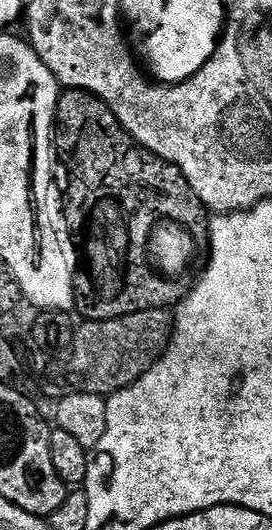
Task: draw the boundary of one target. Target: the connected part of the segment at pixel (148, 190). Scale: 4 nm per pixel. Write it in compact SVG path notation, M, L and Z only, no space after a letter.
M65 89L61 93L58 104L56 105L56 120L54 123L54 150L64 161L68 168L68 207L65 208L64 214L68 217L68 230L72 233L72 238L76 241L76 250L80 253L80 262L75 263L74 269L75 288L74 296L76 297L75 309L80 310L80 318L97 322L98 320L110 320L118 316L130 316L134 312L146 312L147 310L168 310L175 308L184 301L184 297L188 295L189 283L177 280L175 277L167 277L160 273L149 259L149 242L151 240L152 230L155 229L160 222L177 222L192 234L193 240L197 244L207 243L210 238L210 212L202 204L202 200L198 200L198 196L194 196L194 188L190 188L190 180L186 180L186 176L182 176L182 172L174 164L170 164L166 160L162 160L158 156L154 156L154 152L150 152L145 146L140 146L129 136L122 128L122 124L118 124L118 120L114 116L114 112L110 112L110 108L98 96L94 96L85 90L69 90Z

